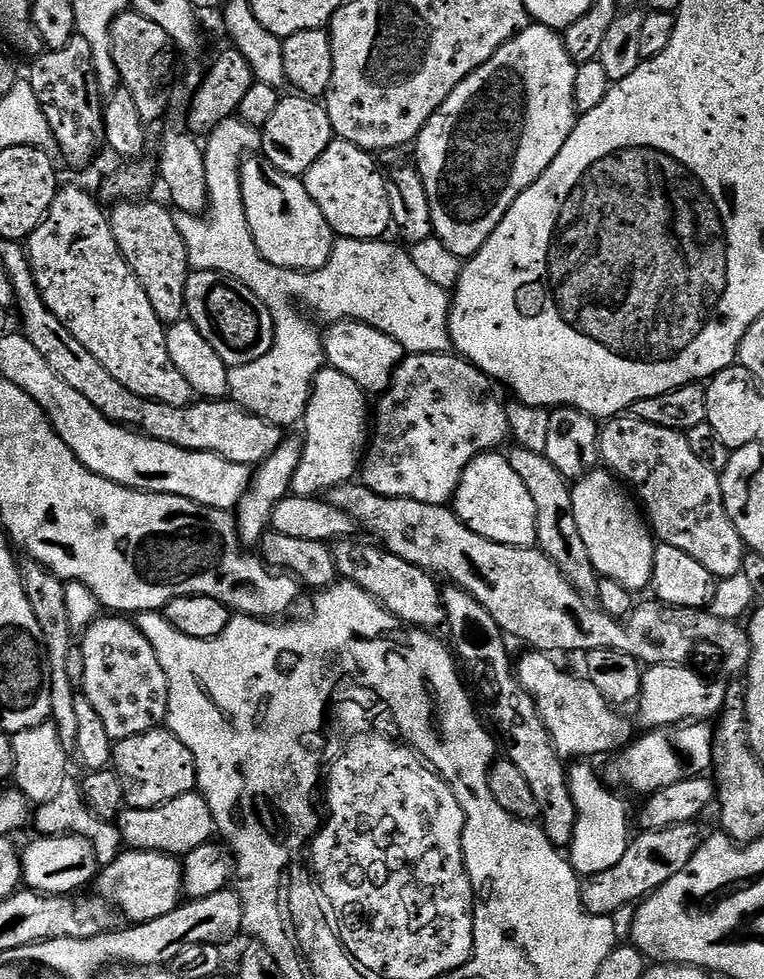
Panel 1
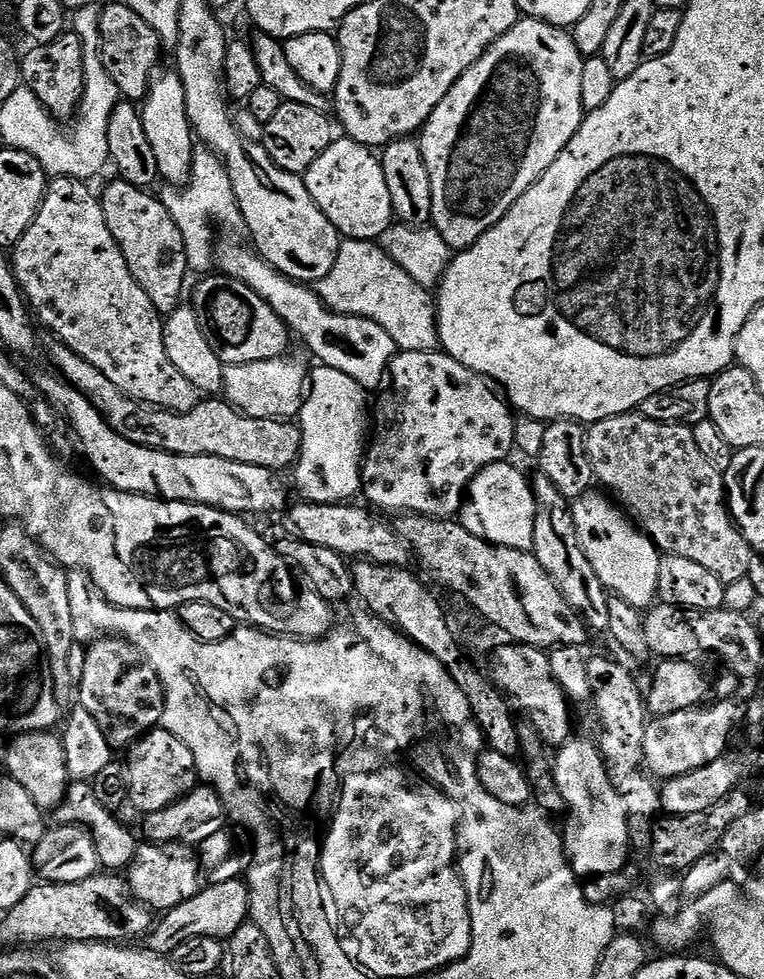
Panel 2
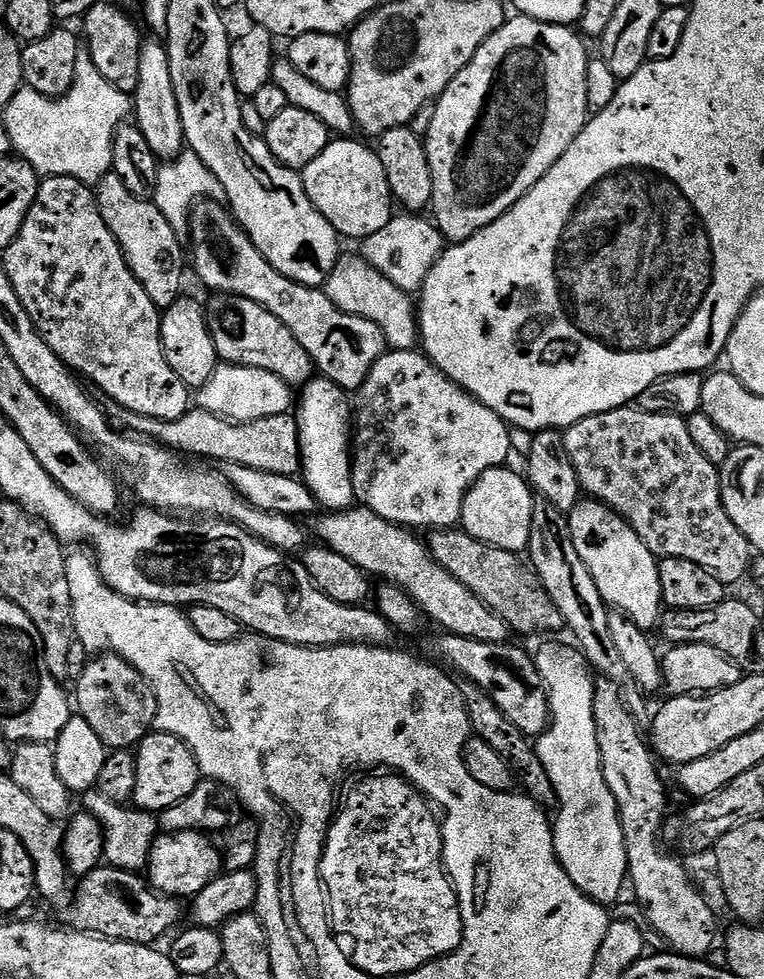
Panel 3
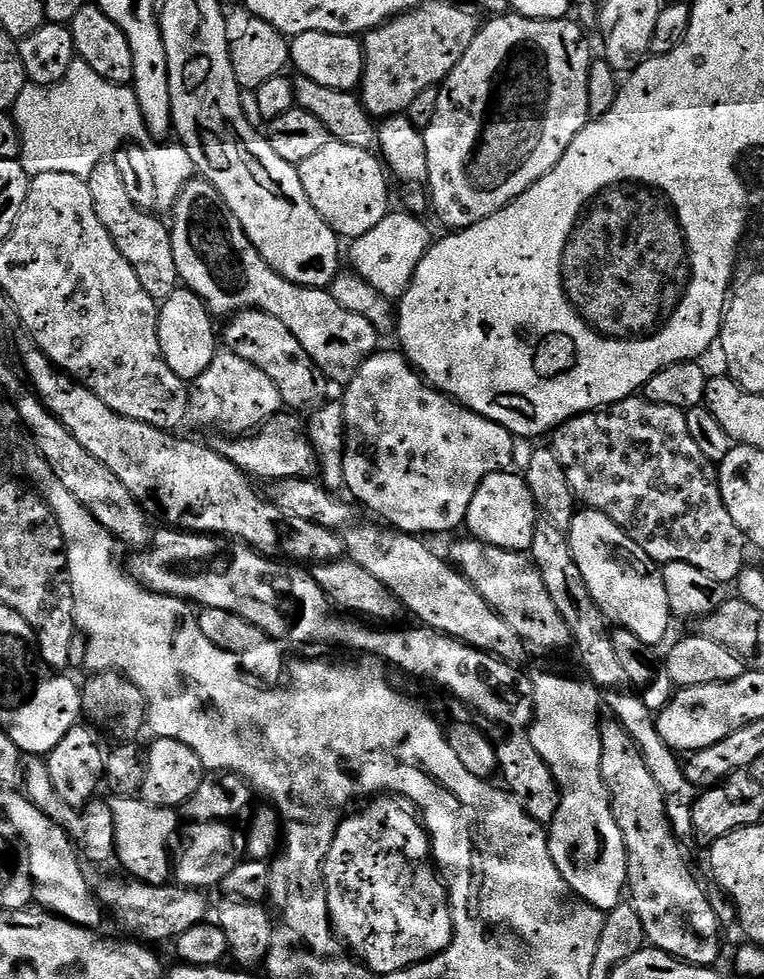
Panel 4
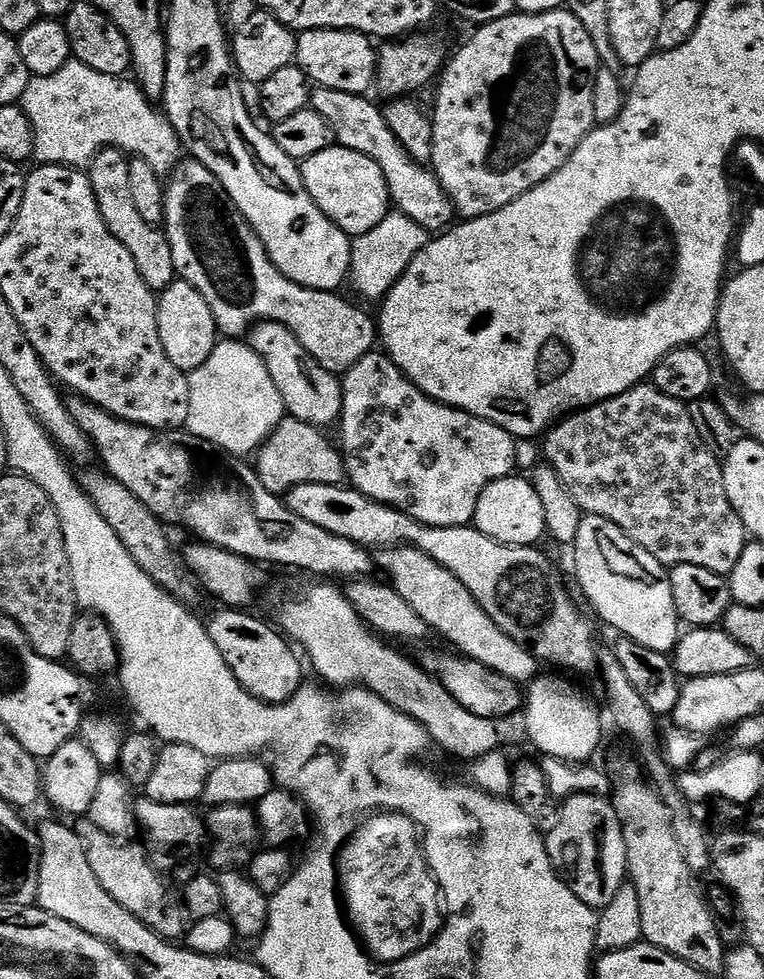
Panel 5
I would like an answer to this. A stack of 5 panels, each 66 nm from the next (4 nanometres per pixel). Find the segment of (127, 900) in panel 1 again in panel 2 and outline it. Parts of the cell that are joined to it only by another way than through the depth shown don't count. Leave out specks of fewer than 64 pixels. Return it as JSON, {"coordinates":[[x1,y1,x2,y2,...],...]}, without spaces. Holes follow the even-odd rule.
{"coordinates":[[144,842,137,847,132,865,126,869,126,879,132,893,157,913,163,914,182,902,190,902,200,893,202,869,195,847,186,844,154,844]]}

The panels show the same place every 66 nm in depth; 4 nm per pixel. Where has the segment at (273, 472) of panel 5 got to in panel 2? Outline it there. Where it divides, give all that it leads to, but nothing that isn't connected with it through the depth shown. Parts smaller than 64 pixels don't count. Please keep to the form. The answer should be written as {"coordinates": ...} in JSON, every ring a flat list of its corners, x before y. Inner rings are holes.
{"coordinates":[[52,338,49,339,48,356,52,359,52,364,62,380,76,388,94,407,98,409,101,416,108,425,122,438,134,442,138,446,146,446,150,450,162,450,175,456,213,456,214,458,226,458,230,462,242,462,246,466,266,466,273,470,291,469,300,457,300,429,295,423,286,420,271,420,270,418,254,418,246,416,243,412,233,408,224,398,204,398,201,399,194,410,185,412,171,412,165,408,154,408,150,404,141,404,138,400,131,400,102,370,90,366,86,358,74,354,70,346,66,346,62,341]]}

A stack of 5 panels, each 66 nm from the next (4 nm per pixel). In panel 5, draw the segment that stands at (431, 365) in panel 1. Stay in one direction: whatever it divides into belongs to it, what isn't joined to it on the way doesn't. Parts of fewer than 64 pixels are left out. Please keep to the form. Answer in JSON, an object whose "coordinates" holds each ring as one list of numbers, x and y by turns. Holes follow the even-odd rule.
{"coordinates":[[383,351,367,352,358,362,354,362,352,369,343,373,342,383,344,385,344,401,338,421,338,429,340,428,338,444,344,457,347,483,366,498,376,500,379,504,388,504,391,508,405,512,410,518,414,518,420,524,425,524,431,528,463,528,475,521,478,498,482,498,482,490,486,490,486,486,490,486,490,482,513,475,516,468,516,440,510,433,502,430,496,424,486,422,477,416,471,416,470,413,462,411,461,408,451,408,438,403,437,400,431,400,407,380,398,370,396,364]]}

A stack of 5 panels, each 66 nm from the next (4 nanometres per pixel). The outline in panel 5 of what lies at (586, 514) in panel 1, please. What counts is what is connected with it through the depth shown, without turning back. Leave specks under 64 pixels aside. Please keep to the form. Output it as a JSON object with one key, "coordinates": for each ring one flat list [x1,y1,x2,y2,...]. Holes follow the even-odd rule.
{"coordinates":[[585,515,578,526,576,580,588,604,623,639,633,640,646,650,671,653,682,635,682,621,674,606,668,581,669,569,646,554,614,522]]}

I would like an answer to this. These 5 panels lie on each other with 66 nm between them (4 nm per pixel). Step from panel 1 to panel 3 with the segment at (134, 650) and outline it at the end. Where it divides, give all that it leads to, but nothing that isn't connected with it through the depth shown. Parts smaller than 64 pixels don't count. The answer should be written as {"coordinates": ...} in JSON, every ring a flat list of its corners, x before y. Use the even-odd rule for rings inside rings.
{"coordinates":[[100,654,89,659,75,681,74,708,110,750,132,750,153,731,158,702,150,681,130,662,115,654]]}

